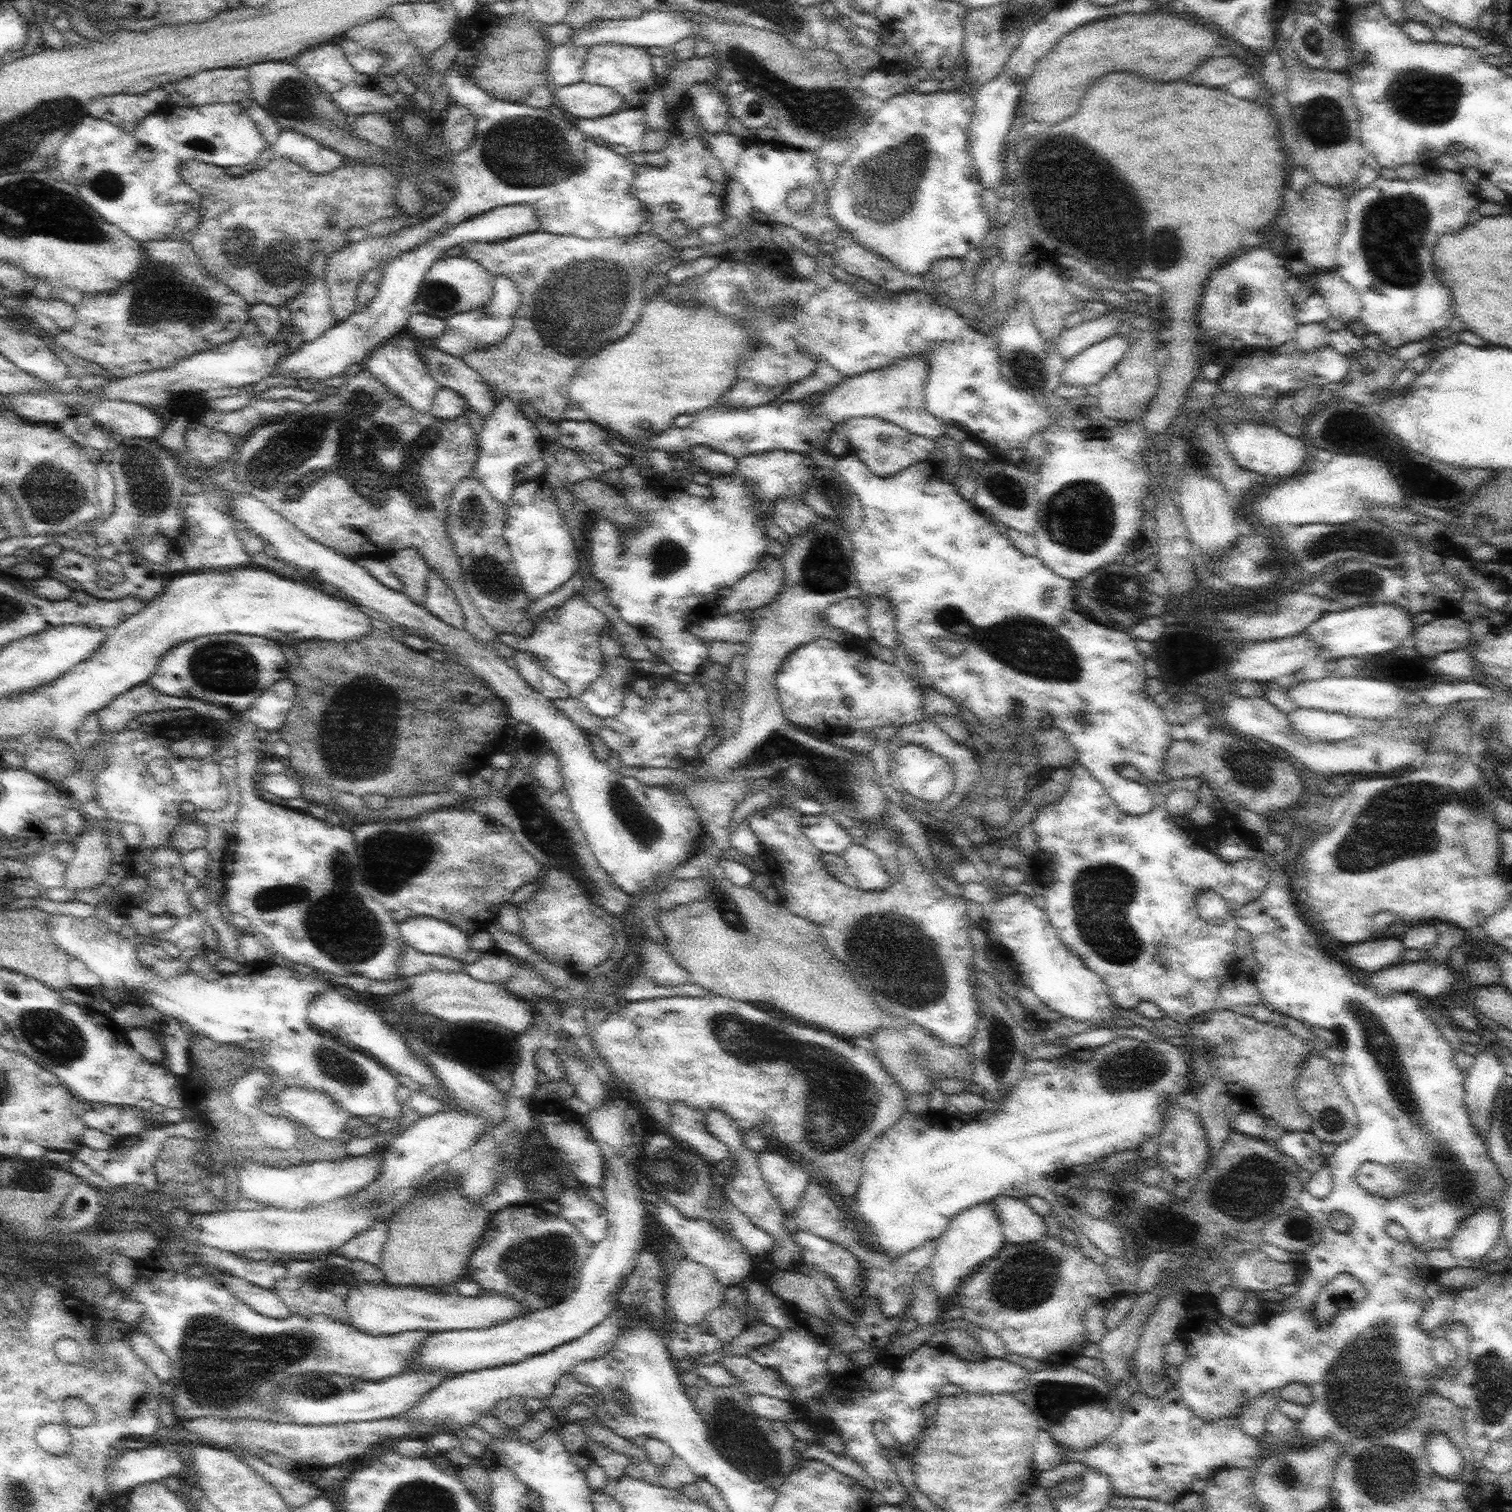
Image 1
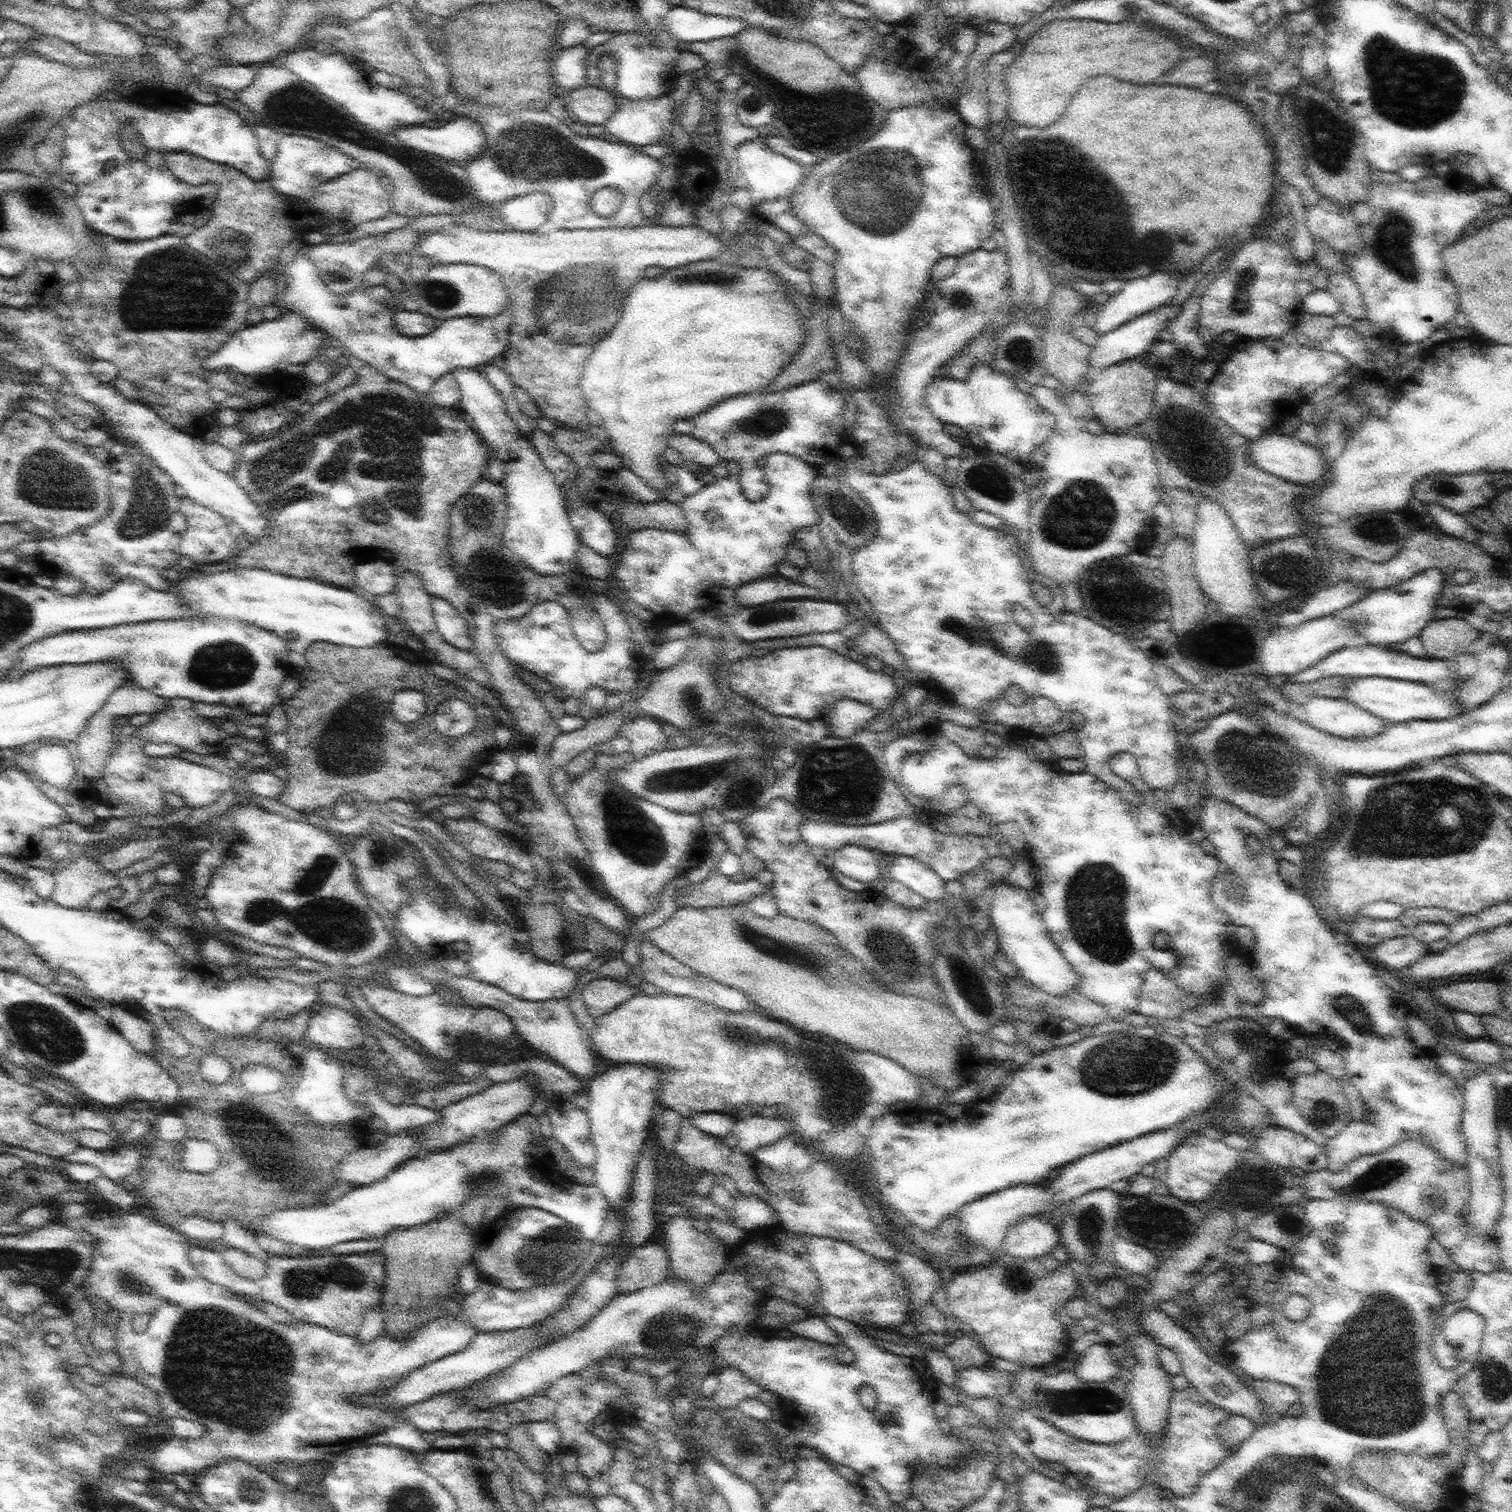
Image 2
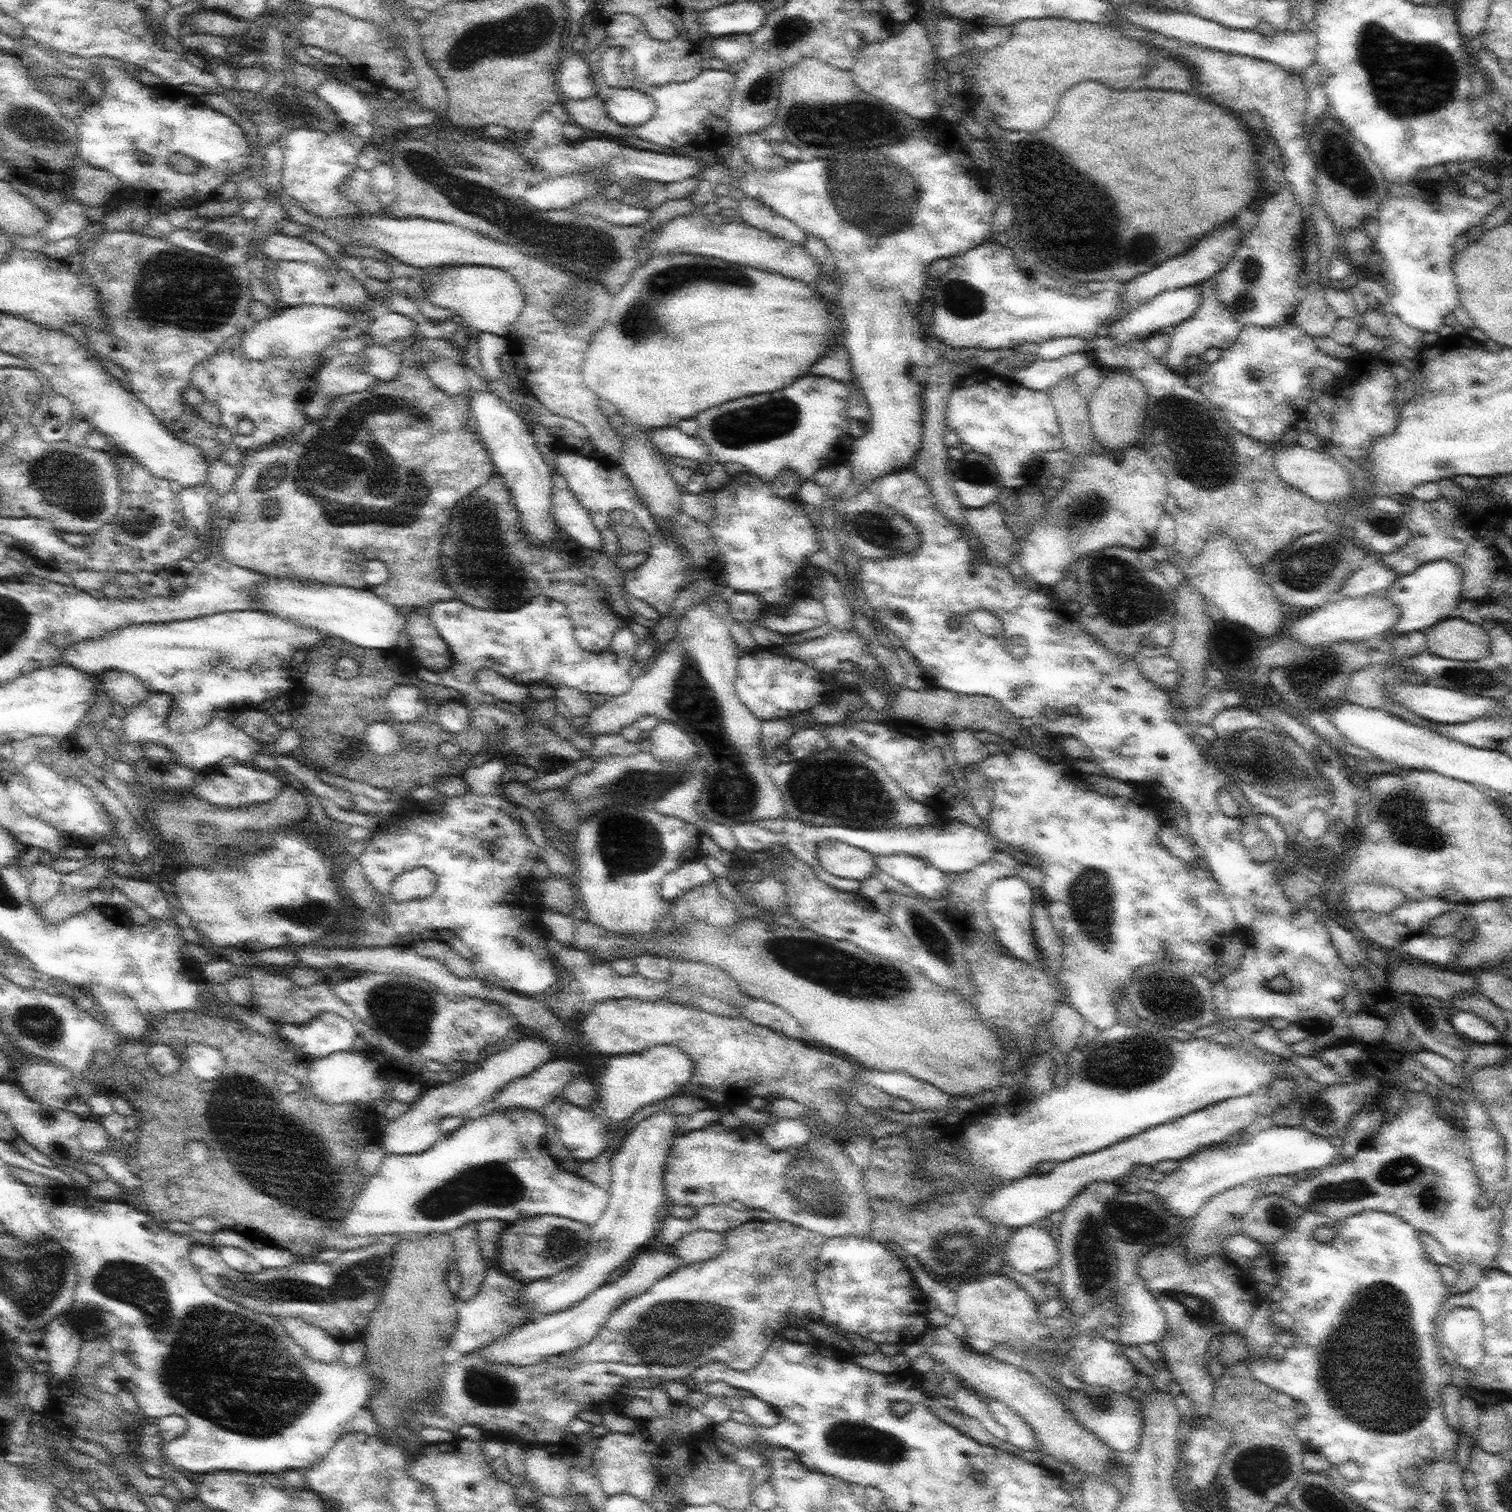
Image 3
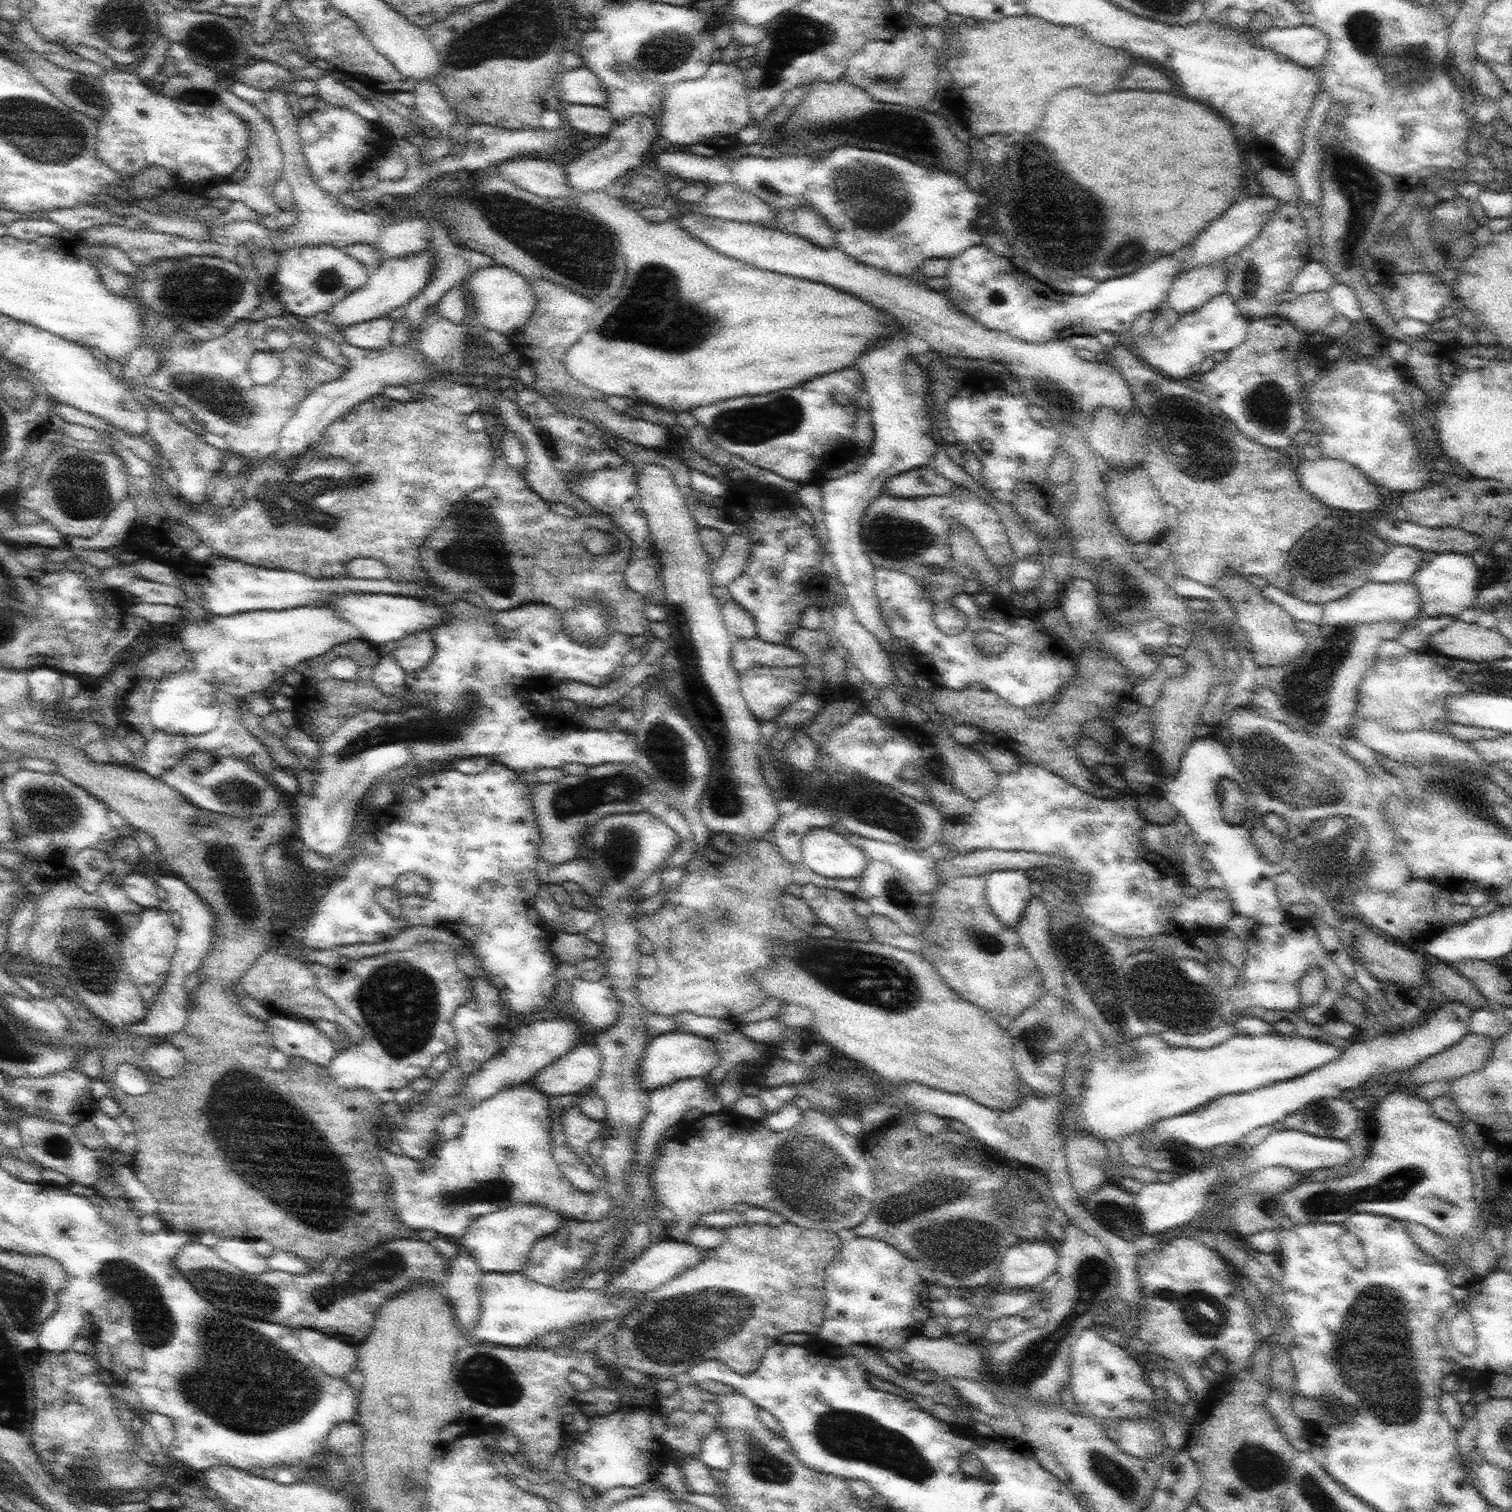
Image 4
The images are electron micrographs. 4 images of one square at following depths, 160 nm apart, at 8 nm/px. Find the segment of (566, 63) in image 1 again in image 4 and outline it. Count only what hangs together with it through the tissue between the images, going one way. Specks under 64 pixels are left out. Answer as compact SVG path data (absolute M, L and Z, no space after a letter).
M576 67L559 79L560 97L570 105L607 106L607 92L600 77L588 67Z

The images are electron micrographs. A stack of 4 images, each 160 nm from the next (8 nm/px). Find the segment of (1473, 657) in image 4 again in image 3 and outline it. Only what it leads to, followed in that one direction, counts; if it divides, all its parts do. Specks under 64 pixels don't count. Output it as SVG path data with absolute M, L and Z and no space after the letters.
M1447 618L1426 631L1426 648L1442 658L1477 661L1490 654L1490 636L1482 626L1462 618Z

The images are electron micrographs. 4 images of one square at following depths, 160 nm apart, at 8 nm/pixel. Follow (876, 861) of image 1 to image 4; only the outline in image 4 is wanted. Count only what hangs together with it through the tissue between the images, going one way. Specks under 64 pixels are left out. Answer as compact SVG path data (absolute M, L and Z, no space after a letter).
M814 826L801 838L803 863L816 874L831 879L860 879L866 865L871 862L862 847L834 832L831 827Z

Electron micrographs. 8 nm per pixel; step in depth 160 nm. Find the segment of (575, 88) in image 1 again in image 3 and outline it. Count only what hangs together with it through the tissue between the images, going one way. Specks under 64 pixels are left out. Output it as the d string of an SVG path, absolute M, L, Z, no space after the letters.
M596 95L582 100L563 99L562 102L564 102L564 107L571 122L579 124L582 128L590 128L590 130L596 130L596 132L610 132L610 134L618 134L616 128L622 134L629 132L623 125L616 123L610 117L607 106Z

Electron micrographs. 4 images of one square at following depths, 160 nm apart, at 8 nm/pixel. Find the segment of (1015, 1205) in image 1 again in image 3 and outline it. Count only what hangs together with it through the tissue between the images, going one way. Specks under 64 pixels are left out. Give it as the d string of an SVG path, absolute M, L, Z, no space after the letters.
M1036 1225L1015 1230L1010 1236L1007 1257L1015 1272L1036 1274L1038 1270L1050 1270L1061 1259L1059 1241L1050 1232Z

